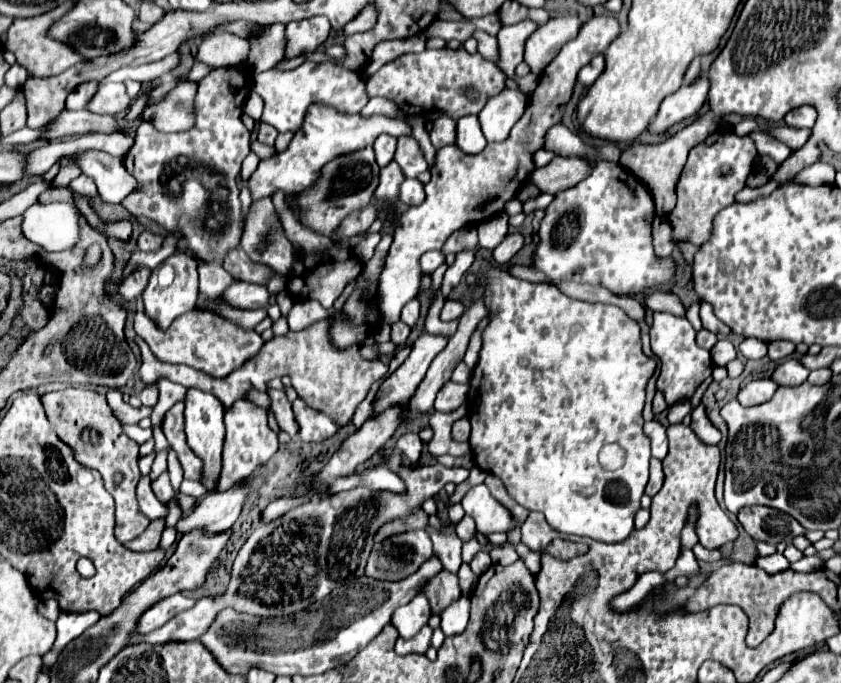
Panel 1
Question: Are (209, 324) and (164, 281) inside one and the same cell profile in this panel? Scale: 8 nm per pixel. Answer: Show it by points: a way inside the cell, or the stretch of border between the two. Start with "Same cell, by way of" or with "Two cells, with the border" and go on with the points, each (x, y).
Two cells, with the border (170, 325), (180, 315), (185, 315), (188, 311), (193, 311), (197, 308)

